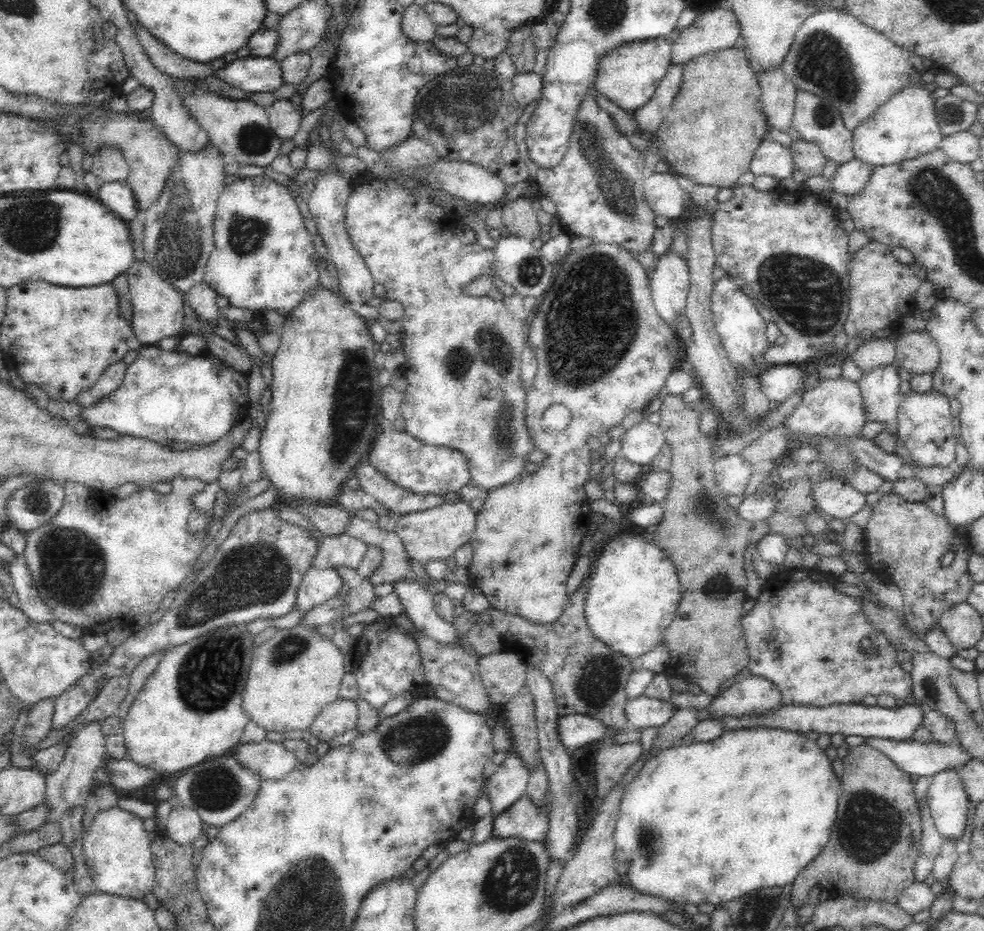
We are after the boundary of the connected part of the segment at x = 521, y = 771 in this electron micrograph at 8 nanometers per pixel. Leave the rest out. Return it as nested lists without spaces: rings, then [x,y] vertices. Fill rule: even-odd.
[[[511,747],[503,764],[486,782],[489,794],[490,810],[493,815],[504,812],[525,794],[530,771],[522,763]]]

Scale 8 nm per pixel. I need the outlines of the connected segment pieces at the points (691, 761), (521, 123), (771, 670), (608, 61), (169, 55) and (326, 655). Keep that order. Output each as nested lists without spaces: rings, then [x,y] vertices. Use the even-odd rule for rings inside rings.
[[[754,727],[753,729],[732,729],[724,731],[717,739],[710,742],[696,742],[682,746],[672,746],[662,749],[658,754],[648,759],[632,782],[625,788],[620,803],[617,823],[614,830],[614,861],[619,884],[624,884],[624,876],[630,886],[634,886],[642,894],[662,896],[666,900],[674,900],[676,904],[710,903],[714,906],[723,906],[727,902],[744,896],[759,888],[772,888],[792,884],[800,871],[822,852],[822,848],[830,841],[832,826],[837,816],[838,796],[841,782],[834,775],[832,764],[824,750],[816,745],[805,734],[796,731]]]
[[[590,95],[584,98],[584,102],[580,104],[580,110],[576,113],[574,132],[570,135],[570,144],[568,144],[568,152],[566,152],[564,160],[554,168],[542,169],[530,160],[525,142],[527,123],[538,104],[539,100],[536,99],[524,106],[523,114],[520,116],[515,129],[515,145],[519,159],[529,170],[528,181],[531,186],[535,187],[541,196],[547,196],[556,204],[558,213],[555,216],[558,217],[562,233],[572,235],[572,238],[588,237],[592,243],[596,244],[614,244],[630,251],[636,258],[644,252],[652,251],[652,239],[659,227],[655,223],[656,215],[654,215],[654,211],[652,211],[652,207],[648,204],[643,193],[645,177],[642,171],[646,167],[645,153],[636,150],[628,143],[626,134],[617,130],[609,114],[601,110],[597,100]]]
[[[814,569],[788,572],[788,580],[772,590],[760,592],[754,598],[754,606],[749,610],[743,610],[741,626],[747,650],[749,663],[747,669],[752,676],[762,677],[772,681],[782,694],[784,706],[810,706],[826,707],[836,704],[862,704],[868,695],[879,697],[889,695],[898,703],[902,703],[907,697],[911,697],[912,679],[911,673],[906,673],[896,663],[896,651],[891,643],[877,632],[864,617],[861,610],[861,602],[856,597],[846,596],[834,590],[833,583],[837,578],[819,573]],[[864,638],[872,641],[874,653],[868,654],[861,648]]]
[[[666,37],[634,41],[611,50],[599,62],[594,88],[619,108],[634,114],[648,104],[671,65],[671,46]]]
[[[142,26],[136,34],[152,65],[171,80],[176,78],[192,80],[212,75],[214,70],[208,63],[188,60],[172,52]]]
[[[300,626],[290,630],[280,630],[252,652],[246,688],[242,696],[242,711],[265,731],[285,734],[296,730],[309,730],[314,719],[328,704],[339,699],[342,691],[342,677],[346,672],[342,665],[342,654],[333,643],[332,638],[321,636],[315,630],[305,630]]]

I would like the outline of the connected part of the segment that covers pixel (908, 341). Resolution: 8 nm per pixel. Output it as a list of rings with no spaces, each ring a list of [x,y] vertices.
[[[912,331],[896,337],[896,364],[913,376],[933,374],[940,366],[940,351],[928,331]]]

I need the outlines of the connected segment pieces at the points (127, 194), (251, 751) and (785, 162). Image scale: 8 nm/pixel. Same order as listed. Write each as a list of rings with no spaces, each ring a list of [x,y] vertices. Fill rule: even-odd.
[[[118,180],[104,182],[95,197],[126,222],[132,221],[140,214],[136,209],[131,186],[126,182]]]
[[[266,739],[238,745],[233,756],[238,765],[250,769],[262,780],[280,780],[298,763],[292,749]]]
[[[767,132],[762,144],[756,150],[754,158],[752,158],[750,171],[755,176],[767,174],[774,176],[774,178],[783,179],[792,175],[795,169],[789,148],[776,142]]]

